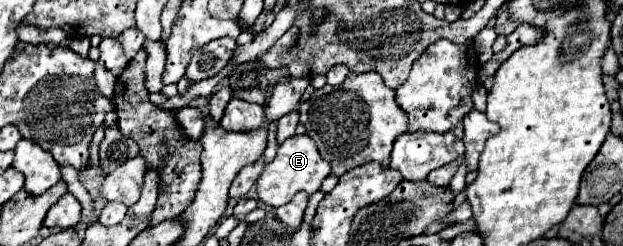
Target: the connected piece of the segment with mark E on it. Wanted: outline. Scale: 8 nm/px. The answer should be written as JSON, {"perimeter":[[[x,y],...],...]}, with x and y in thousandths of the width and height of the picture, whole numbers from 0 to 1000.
{"perimeter":[[[486,545],[486,553],[467,553],[461,561],[454,585],[448,585],[445,634],[438,642],[438,659],[432,659],[422,691],[422,707],[413,732],[413,797],[422,829],[435,837],[435,846],[448,846],[454,829],[461,829],[467,813],[467,797],[474,797],[477,780],[493,780],[502,789],[512,772],[515,740],[528,715],[531,675],[515,642],[506,577]]]}

